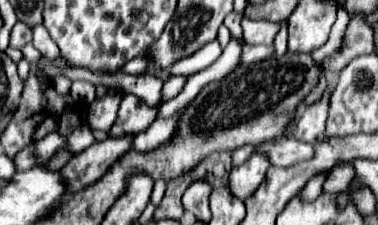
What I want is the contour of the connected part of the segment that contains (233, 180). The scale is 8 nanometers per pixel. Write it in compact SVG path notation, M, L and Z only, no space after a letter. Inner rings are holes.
M253 154L249 158L249 162L245 162L241 166L233 166L229 172L229 180L227 180L229 190L233 190L233 196L241 198L241 202L245 202L249 196L253 196L257 186L261 186L267 168L269 168L267 158L259 156L259 154Z

